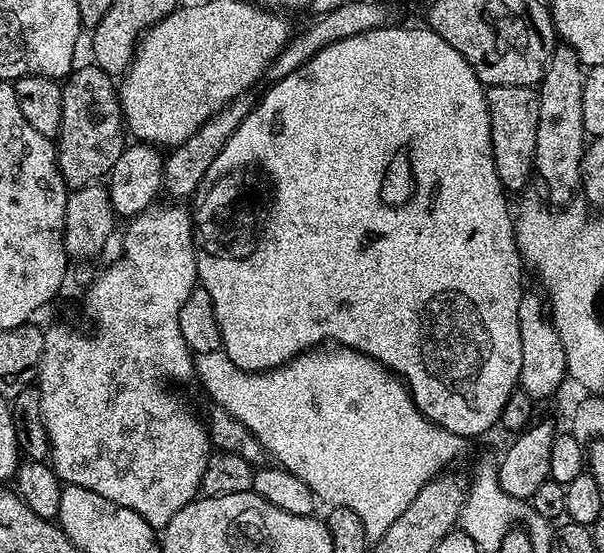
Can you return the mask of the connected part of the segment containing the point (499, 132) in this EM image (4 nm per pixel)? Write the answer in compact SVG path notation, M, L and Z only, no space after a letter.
M500 85L486 92L488 113L492 125L492 157L496 173L507 192L522 191L532 179L536 153L536 121L540 121L538 93L535 88L520 85Z

